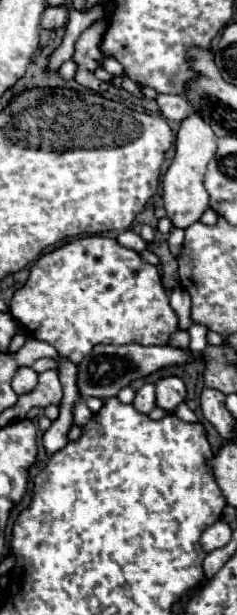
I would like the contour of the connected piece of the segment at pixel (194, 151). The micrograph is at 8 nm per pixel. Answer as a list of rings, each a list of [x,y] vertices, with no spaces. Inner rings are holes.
[[[190,112],[190,116],[182,120],[182,126],[176,134],[176,154],[162,182],[164,208],[174,226],[188,228],[188,224],[200,220],[202,212],[208,208],[208,192],[202,180],[204,180],[206,164],[212,160],[214,152],[216,152],[216,134],[198,112]]]

